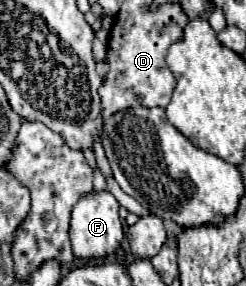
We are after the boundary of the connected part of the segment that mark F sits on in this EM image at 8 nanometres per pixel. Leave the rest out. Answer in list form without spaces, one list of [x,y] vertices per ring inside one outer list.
[[[105,189],[105,191],[91,191],[85,195],[75,207],[71,217],[71,247],[73,255],[79,259],[103,259],[115,253],[123,241],[123,225],[119,217],[119,201]]]

